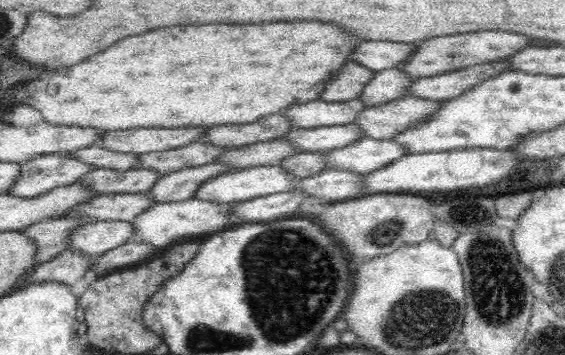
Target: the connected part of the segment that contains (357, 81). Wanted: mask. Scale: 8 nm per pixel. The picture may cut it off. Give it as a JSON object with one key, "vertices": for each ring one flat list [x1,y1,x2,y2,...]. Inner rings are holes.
{"vertices":[[352,62,348,69,344,69,344,77,340,81,332,81,328,85,328,93,319,97,325,102,340,103,341,101,356,100,364,93,364,87,376,77,376,72,363,65]]}

